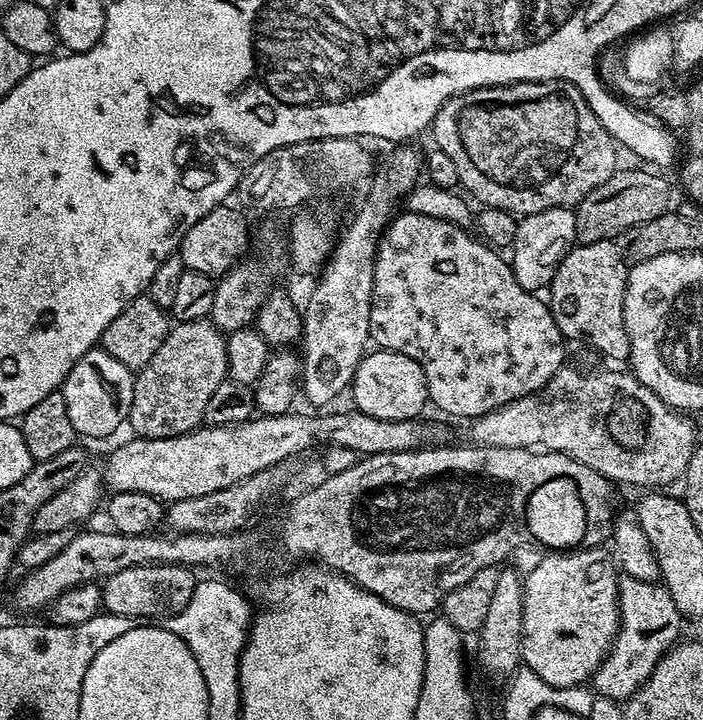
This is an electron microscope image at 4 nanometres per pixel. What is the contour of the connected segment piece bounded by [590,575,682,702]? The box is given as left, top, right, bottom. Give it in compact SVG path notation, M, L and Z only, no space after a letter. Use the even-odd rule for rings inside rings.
M621 575L616 585L616 598L620 605L620 622L612 647L595 672L590 684L601 697L623 702L634 695L650 678L654 666L668 652L673 644L681 639L682 617L674 598L670 598L663 583L642 582L638 578Z

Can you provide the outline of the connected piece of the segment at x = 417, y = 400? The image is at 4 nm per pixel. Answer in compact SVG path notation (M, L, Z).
M372 350L361 360L350 385L355 411L365 412L379 420L415 420L424 407L429 407L428 383L422 366L406 354Z

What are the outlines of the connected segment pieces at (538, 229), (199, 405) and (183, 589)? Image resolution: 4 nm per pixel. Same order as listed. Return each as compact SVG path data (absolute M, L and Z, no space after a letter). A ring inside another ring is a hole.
M541 207L516 225L516 237L510 246L512 273L527 292L539 293L540 288L547 289L551 285L558 266L576 243L575 211L572 208Z
M207 318L173 323L154 358L135 373L134 398L127 419L133 430L131 433L139 439L161 440L199 427L210 396L226 380L227 374L225 333L219 332ZM188 384L193 384L193 388L188 389Z
M135 564L126 570L118 570L113 576L107 577L102 584L102 608L115 616L173 616L192 601L192 595L198 583L198 576L195 576L191 567L183 564Z

